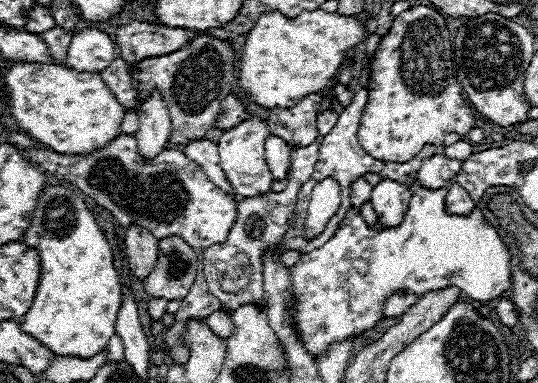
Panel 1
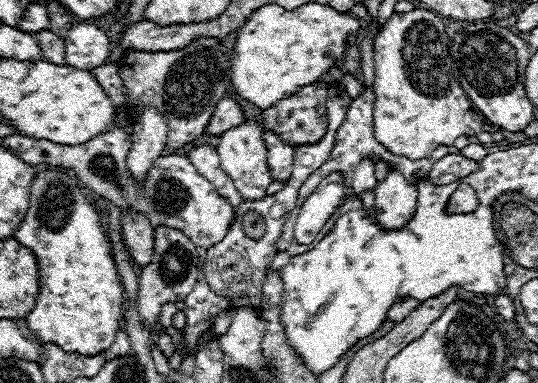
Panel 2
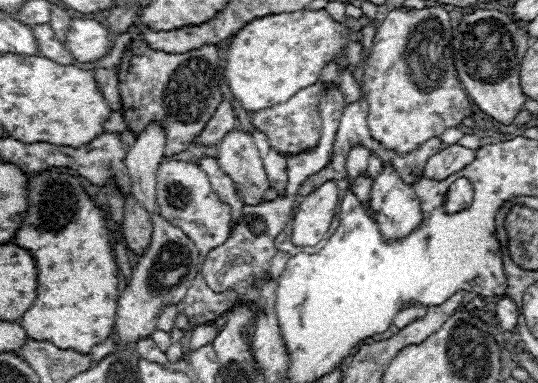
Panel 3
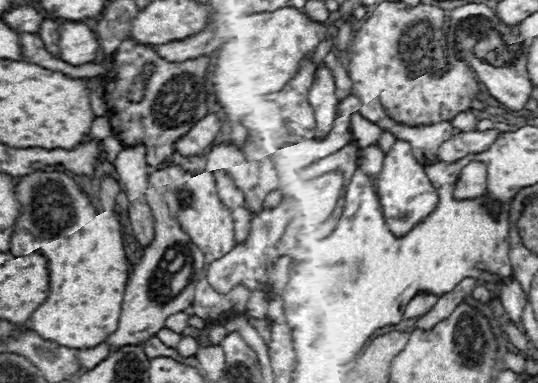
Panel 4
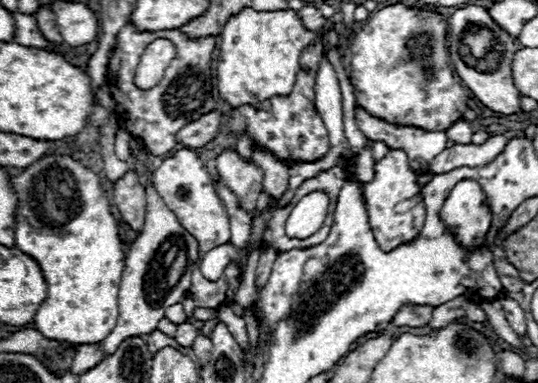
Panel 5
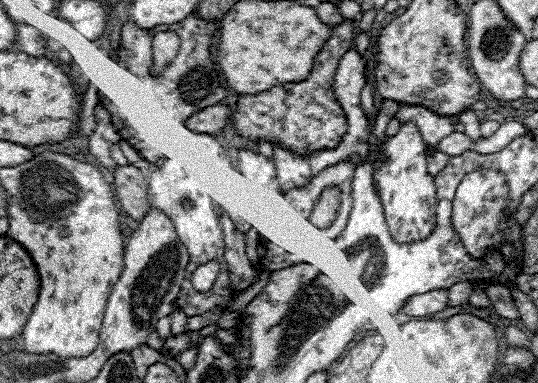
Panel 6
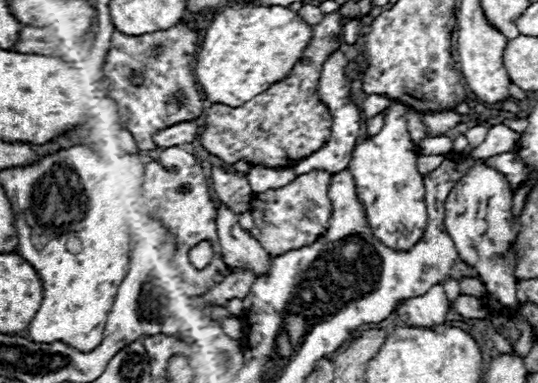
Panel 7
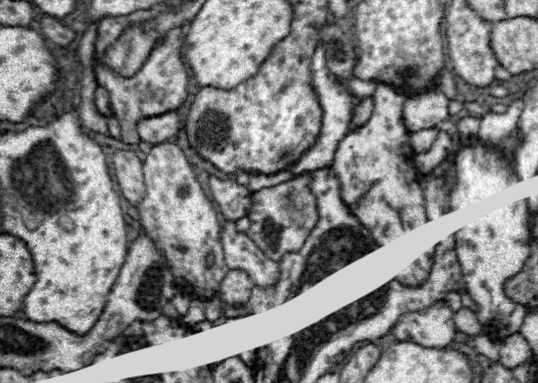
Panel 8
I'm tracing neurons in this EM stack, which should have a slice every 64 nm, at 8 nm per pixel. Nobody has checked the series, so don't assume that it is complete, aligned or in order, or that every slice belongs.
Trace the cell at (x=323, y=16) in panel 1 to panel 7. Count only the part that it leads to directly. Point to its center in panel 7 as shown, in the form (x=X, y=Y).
(x=247, y=52)

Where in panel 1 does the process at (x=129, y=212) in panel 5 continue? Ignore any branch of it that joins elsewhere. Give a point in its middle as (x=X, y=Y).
(x=142, y=250)

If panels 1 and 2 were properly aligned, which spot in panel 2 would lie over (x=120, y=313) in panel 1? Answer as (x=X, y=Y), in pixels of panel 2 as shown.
(x=124, y=312)

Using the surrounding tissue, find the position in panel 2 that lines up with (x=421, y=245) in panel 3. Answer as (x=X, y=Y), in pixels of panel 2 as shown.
(x=417, y=244)

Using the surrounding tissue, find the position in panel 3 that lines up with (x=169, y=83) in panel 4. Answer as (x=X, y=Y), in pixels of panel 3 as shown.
(x=176, y=75)

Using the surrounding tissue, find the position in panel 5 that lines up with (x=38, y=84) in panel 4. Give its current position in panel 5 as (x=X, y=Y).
(x=38, y=70)

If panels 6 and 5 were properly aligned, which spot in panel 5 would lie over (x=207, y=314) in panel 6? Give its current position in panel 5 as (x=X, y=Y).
(x=217, y=303)

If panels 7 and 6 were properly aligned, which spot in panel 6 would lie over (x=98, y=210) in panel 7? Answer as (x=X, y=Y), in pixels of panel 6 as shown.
(x=91, y=197)

